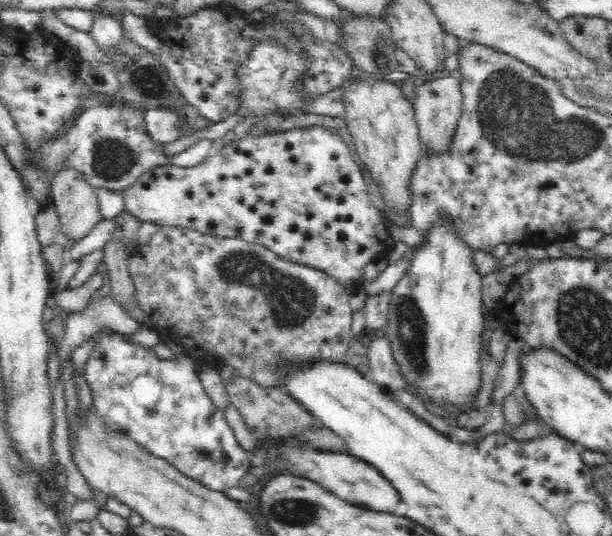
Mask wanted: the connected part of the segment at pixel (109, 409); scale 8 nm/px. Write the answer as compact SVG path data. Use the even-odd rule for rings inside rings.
M118 334L105 335L95 345L86 364L87 378L99 414L113 428L124 429L138 443L150 449L154 455L168 459L180 472L199 480L211 490L225 493L233 486L244 485L249 474L250 455L230 429L218 405L206 393L199 378L199 366L188 353L177 354L170 360L159 360L153 349L136 348Z

